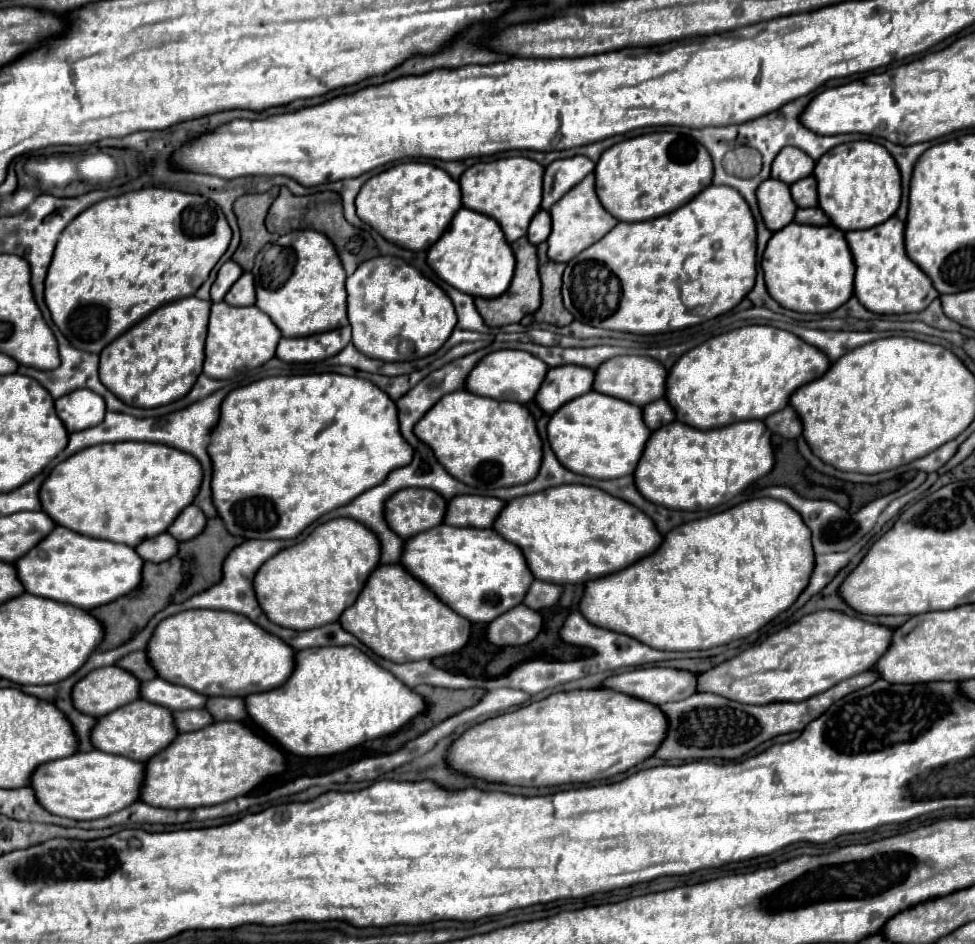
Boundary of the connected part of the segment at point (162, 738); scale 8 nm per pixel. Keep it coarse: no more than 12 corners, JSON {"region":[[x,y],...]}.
{"region":[[135,700],[97,718],[93,746],[137,762],[179,732],[167,708]]}

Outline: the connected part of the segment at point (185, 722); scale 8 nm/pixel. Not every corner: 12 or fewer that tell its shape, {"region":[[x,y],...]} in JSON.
{"region":[[203,710],[173,712],[179,732],[201,730],[215,720]]}

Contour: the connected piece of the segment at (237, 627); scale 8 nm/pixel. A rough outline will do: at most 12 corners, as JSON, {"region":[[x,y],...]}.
{"region":[[223,610],[165,618],[147,656],[205,696],[283,684],[295,650]]}

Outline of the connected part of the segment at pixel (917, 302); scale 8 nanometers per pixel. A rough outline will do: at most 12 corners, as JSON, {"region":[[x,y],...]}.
{"region":[[891,216],[845,234],[855,296],[879,314],[921,312],[939,296],[907,260]]}

